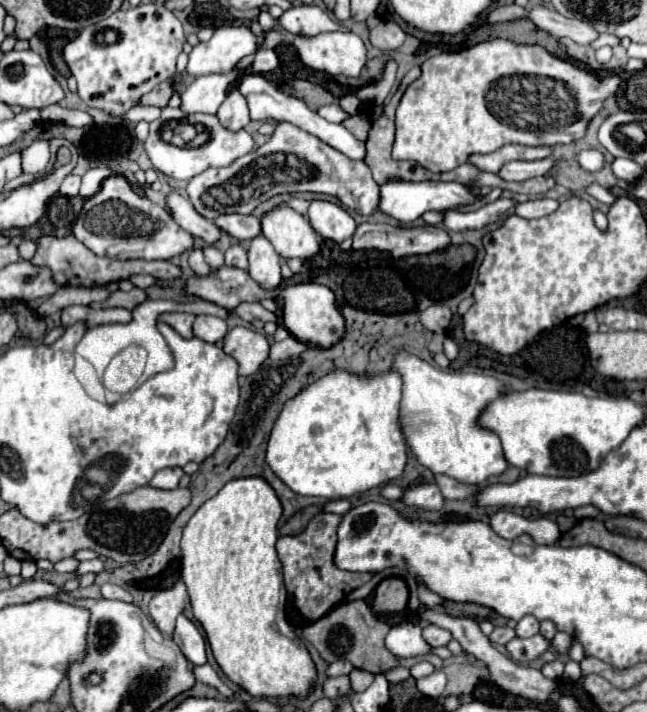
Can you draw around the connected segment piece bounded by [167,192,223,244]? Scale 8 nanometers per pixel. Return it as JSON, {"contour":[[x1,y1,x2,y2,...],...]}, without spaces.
{"contour":[[173,192,173,194,169,194,167,202,169,202,169,206,171,206,171,212,173,212,175,222,177,222,183,230,187,230,191,236,201,238,201,240,207,242,207,244,215,244,215,242,223,236,223,232,221,232,211,220,203,218,203,216,191,206,191,202,189,202,187,198,183,198,183,196,179,196,179,194]]}

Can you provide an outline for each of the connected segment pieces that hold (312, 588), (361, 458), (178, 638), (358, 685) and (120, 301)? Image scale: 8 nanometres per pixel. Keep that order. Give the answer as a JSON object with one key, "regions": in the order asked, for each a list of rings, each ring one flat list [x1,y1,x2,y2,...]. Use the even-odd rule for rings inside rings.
{"regions":[[[321,512,311,518,307,528,299,536,281,536,275,544,279,560,283,564,283,580,287,592,295,598,297,610,307,618,307,620,317,620,325,616,333,606,343,602,347,594,351,594,355,588,363,586,371,574,357,574,357,572,347,572,347,570,337,570,333,566,333,550,337,542,337,522,341,516,337,514,327,514]],[[345,368,317,378,303,386,291,400,287,400,273,424,265,462,275,476,287,484,295,494,321,496,321,498,351,498,371,488,383,486,401,478,407,466,407,442,399,422,403,378,395,370,387,370,375,376,351,374]],[[183,614,177,618,177,628,173,632,173,640,179,644,181,652,187,656,187,660,191,664,205,664,205,640,201,636,201,632,197,630,197,626,185,618]],[[353,670,353,674,349,674,349,678,351,678,351,686,353,686,355,692,365,690,375,680,375,676,369,674,369,672,365,672,365,670]],[[133,288,133,290,129,290,129,292,121,292,121,290,117,290,117,292,113,292,111,294,111,298,109,300,105,300,105,302,101,302,101,304,91,304,93,308,127,308,127,310,133,310,133,308,137,308,139,304,143,304,147,300,147,292,145,290,141,290,141,288]]]}

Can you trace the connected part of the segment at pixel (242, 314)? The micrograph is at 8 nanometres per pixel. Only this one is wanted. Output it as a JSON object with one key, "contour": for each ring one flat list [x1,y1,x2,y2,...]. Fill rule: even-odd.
{"contour":[[241,302,235,310,233,310,239,318,243,318,245,322,251,322,255,318,263,320,263,322,275,322,275,314,273,312,267,312,259,302]]}

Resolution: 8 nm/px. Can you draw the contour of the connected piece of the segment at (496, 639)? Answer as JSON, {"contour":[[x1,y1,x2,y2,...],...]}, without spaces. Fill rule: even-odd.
{"contour":[[503,626,503,628,495,628,489,636,489,640,493,644,507,644,511,638,515,638,515,630,509,628,509,626]]}

